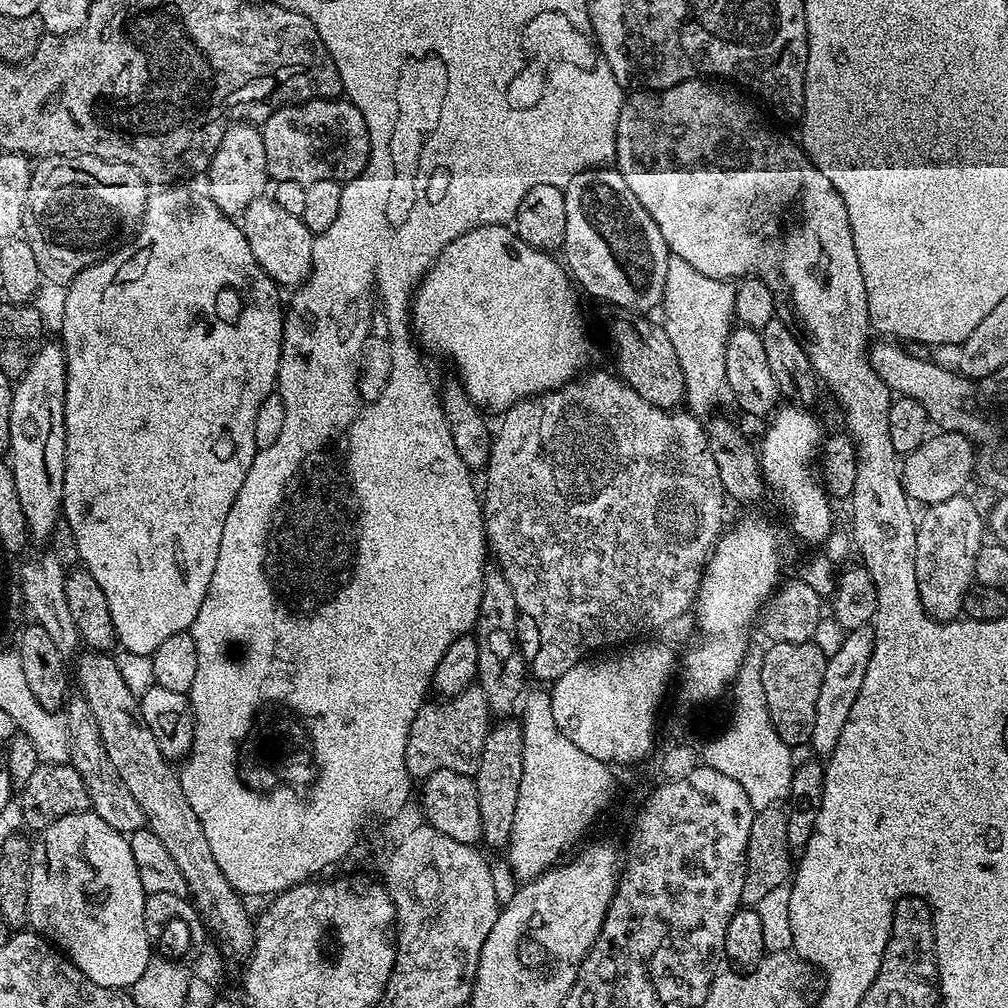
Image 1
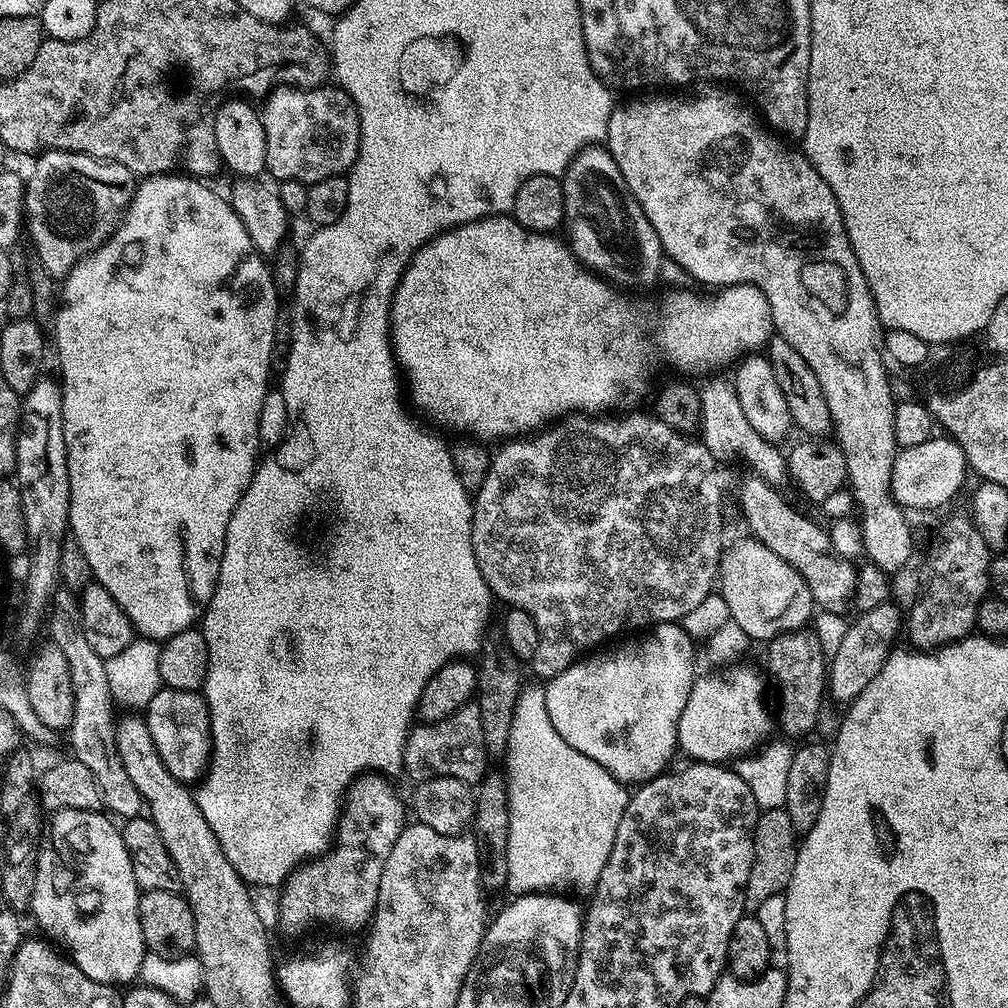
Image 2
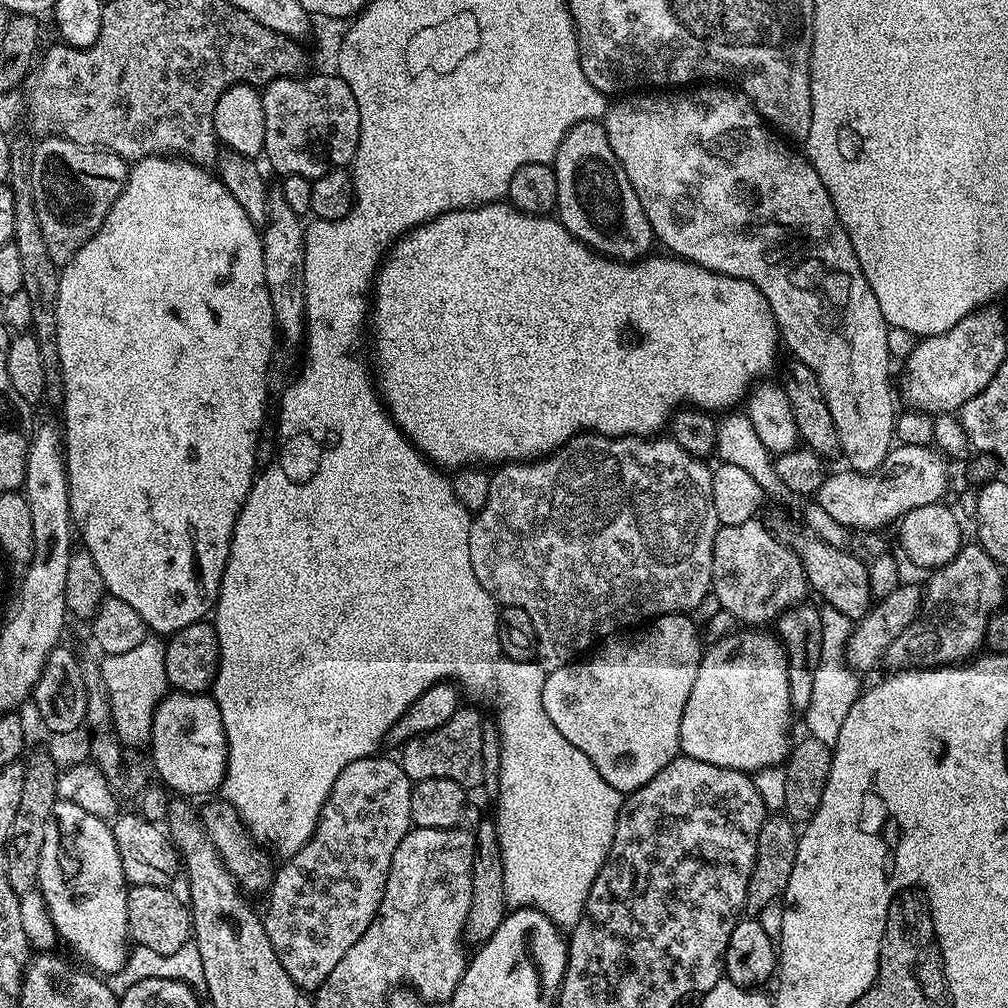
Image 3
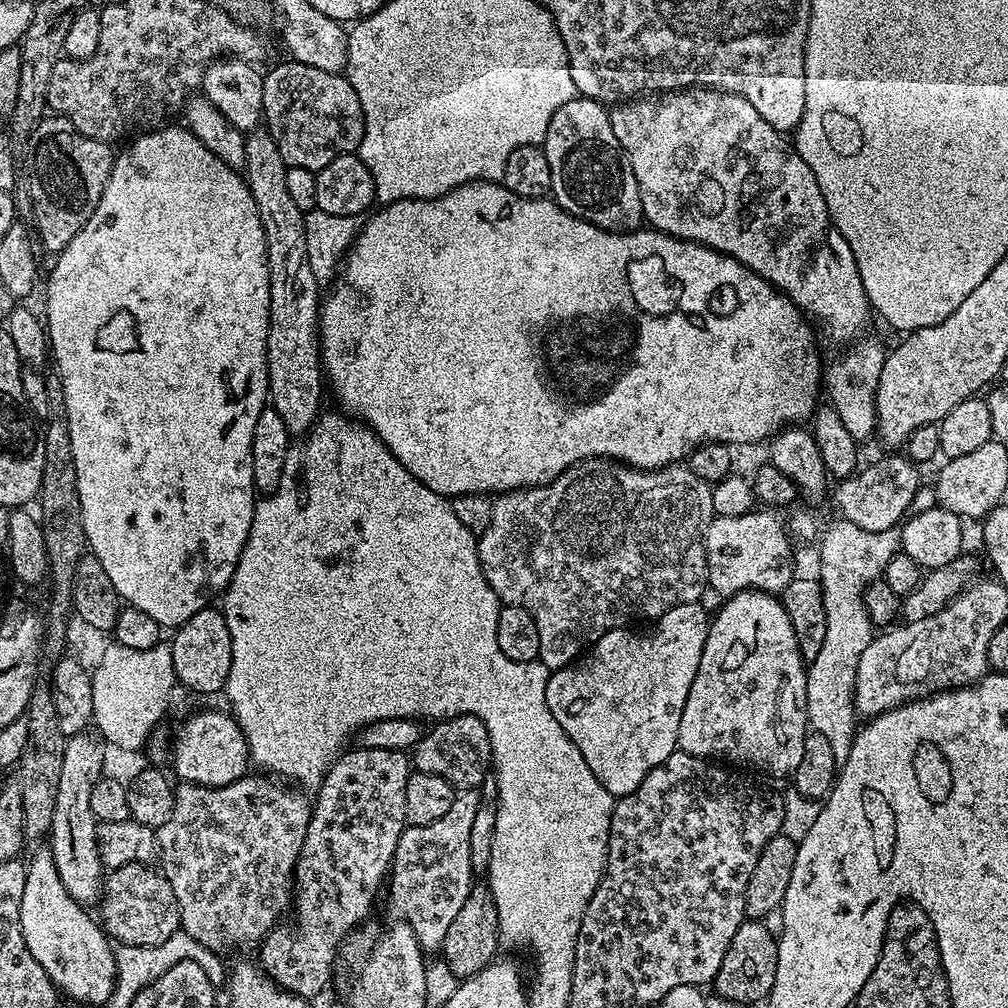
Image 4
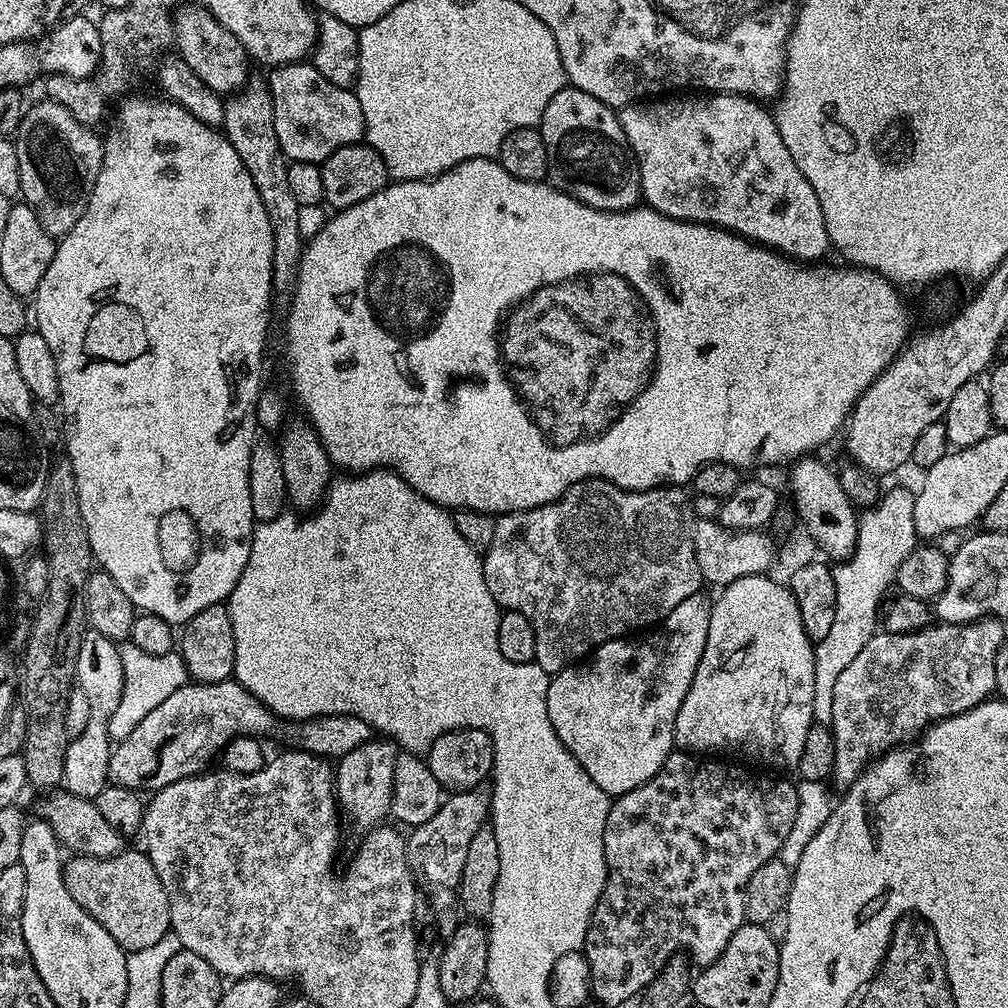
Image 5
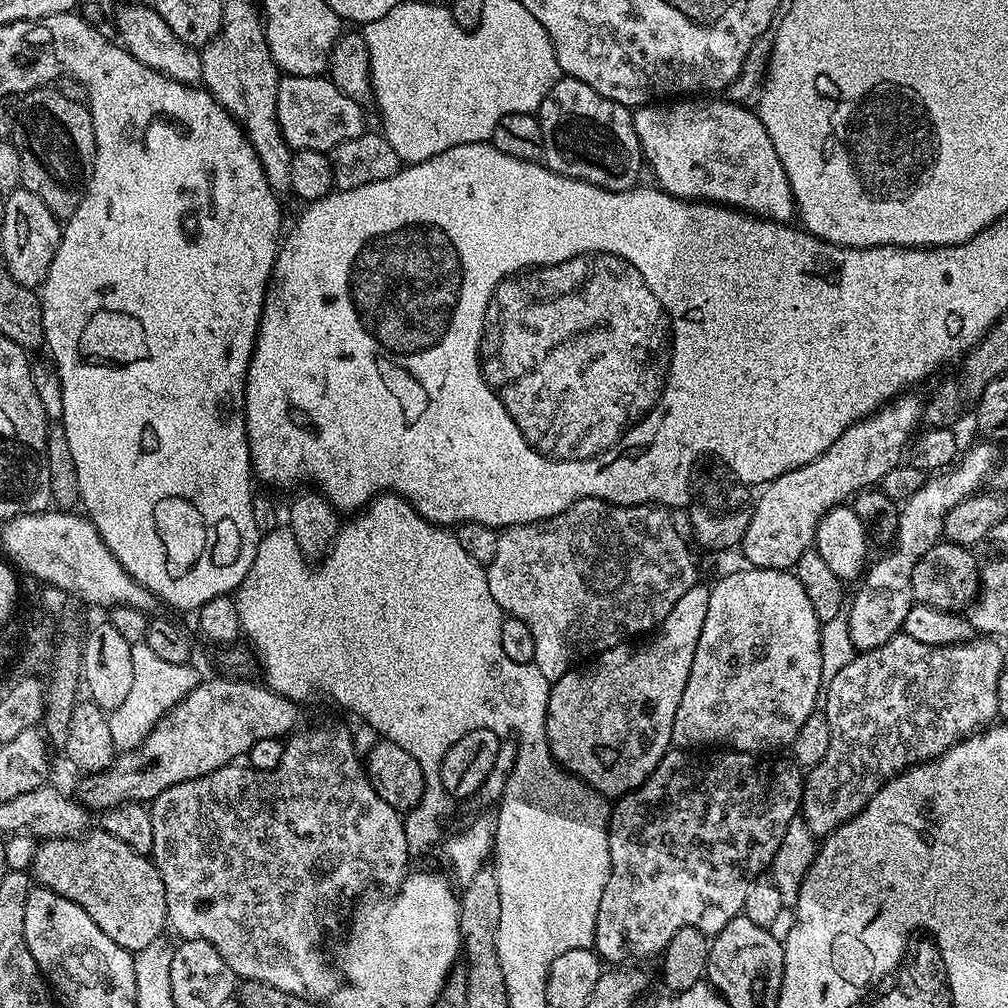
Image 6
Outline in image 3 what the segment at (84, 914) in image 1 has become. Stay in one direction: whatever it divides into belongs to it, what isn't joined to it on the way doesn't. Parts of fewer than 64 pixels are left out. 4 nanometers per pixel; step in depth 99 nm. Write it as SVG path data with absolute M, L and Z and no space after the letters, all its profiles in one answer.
M63 798L56 801L51 823L54 830L48 831L40 851L38 891L44 897L57 937L63 943L65 940L89 969L100 974L122 970L130 951L130 885L122 870L122 858L118 858L111 823L94 818L82 806Z

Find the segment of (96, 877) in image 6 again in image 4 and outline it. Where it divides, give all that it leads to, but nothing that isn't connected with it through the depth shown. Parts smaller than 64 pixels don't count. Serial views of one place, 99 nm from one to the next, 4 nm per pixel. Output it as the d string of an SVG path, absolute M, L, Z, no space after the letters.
M146 864L111 869L98 900L99 908L102 927L117 945L158 946L158 942L166 942L170 934L181 931L178 898L174 898L170 882L163 872Z

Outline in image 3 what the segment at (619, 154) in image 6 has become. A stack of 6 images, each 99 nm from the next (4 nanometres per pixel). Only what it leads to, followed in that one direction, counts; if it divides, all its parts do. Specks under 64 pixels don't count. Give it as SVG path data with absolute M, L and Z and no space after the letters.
M583 120L568 129L554 161L558 198L555 215L564 229L594 252L609 260L635 262L653 251L652 227L618 162L600 120Z

